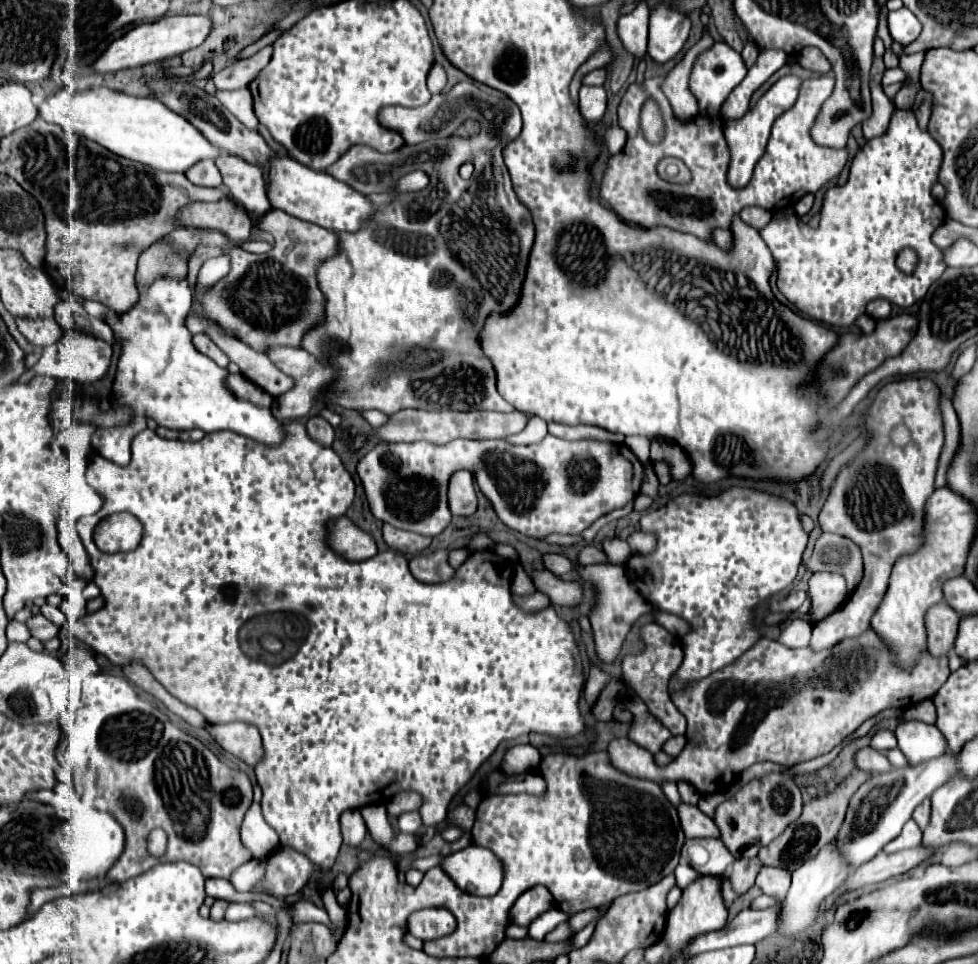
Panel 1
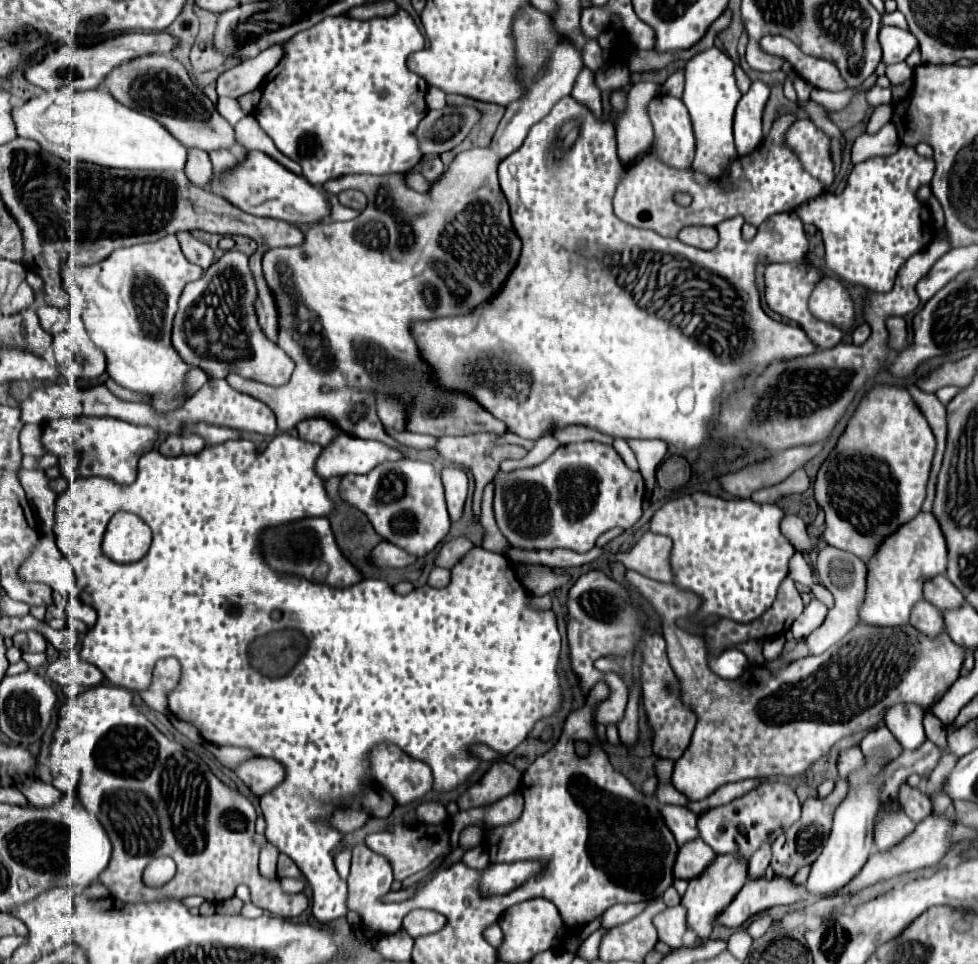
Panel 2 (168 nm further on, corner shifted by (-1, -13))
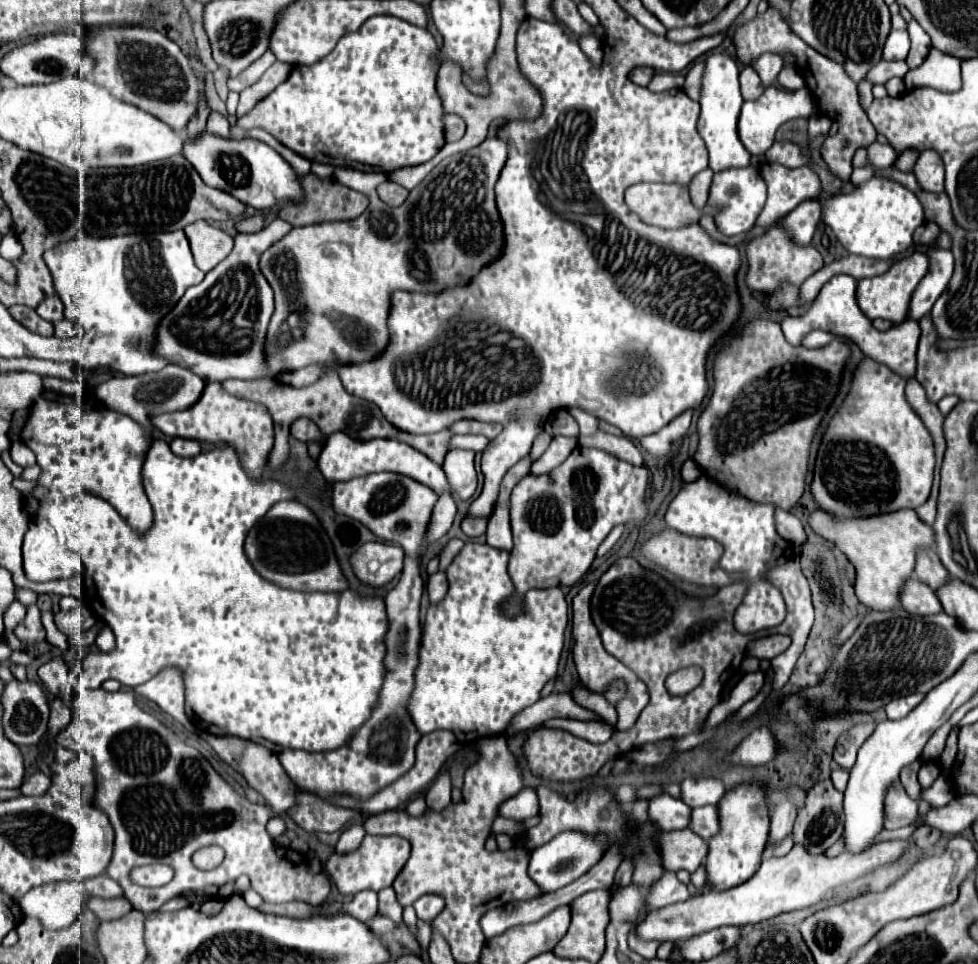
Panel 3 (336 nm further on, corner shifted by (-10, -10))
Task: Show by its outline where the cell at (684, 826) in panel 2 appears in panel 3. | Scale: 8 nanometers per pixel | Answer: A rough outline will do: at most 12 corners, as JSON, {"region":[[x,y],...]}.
{"region":[[667,793],[649,799],[661,831],[685,829],[691,809]]}

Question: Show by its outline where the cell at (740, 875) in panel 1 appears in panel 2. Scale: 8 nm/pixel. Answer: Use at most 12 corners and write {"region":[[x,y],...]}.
{"region":[[770,844],[754,852],[748,862],[748,878],[764,876],[772,856]]}

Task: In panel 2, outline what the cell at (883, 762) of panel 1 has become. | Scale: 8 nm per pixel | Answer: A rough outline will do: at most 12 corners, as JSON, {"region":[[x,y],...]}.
{"region":[[858,746],[840,752],[838,772],[850,772],[864,768],[864,754]]}

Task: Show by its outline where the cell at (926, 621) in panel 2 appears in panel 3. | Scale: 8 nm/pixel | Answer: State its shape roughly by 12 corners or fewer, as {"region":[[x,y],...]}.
{"region":[[919,579],[903,583],[899,599],[915,615],[943,611],[935,591]]}

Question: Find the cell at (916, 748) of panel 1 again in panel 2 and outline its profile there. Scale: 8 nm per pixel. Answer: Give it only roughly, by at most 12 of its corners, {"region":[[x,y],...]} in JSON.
{"region":[[896,704],[884,722],[904,750],[926,742],[922,708]]}

